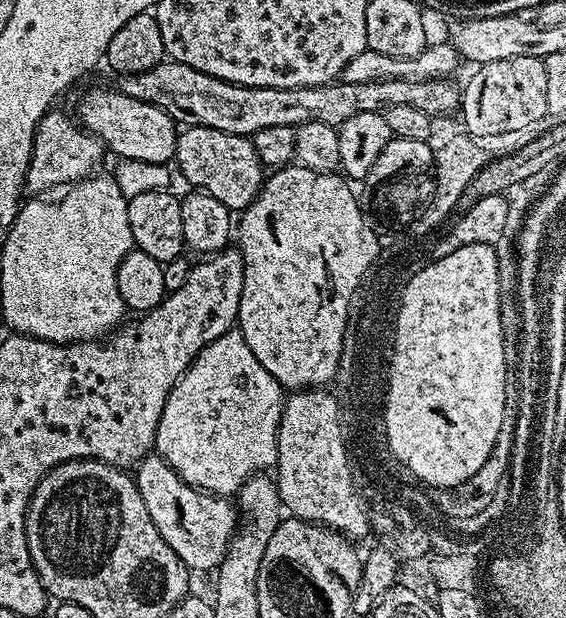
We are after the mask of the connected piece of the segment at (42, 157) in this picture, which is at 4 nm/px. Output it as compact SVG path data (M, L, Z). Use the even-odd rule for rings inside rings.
M49 111L41 119L35 132L33 155L27 172L26 192L31 195L46 194L46 189L55 189L58 185L70 187L96 172L99 160L105 154L105 146L98 137L88 133L74 116Z

